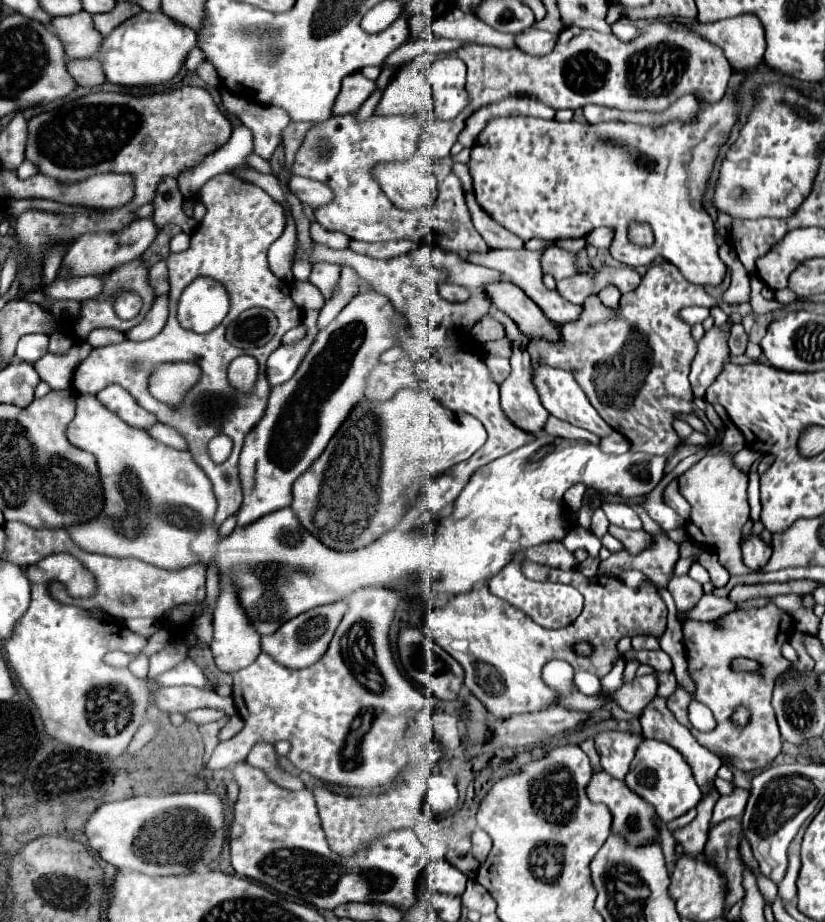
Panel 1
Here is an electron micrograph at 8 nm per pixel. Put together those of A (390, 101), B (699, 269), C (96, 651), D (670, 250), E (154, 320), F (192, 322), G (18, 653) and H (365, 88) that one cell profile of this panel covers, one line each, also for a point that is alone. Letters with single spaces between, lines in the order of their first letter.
A
B D
C G
E
F
H

